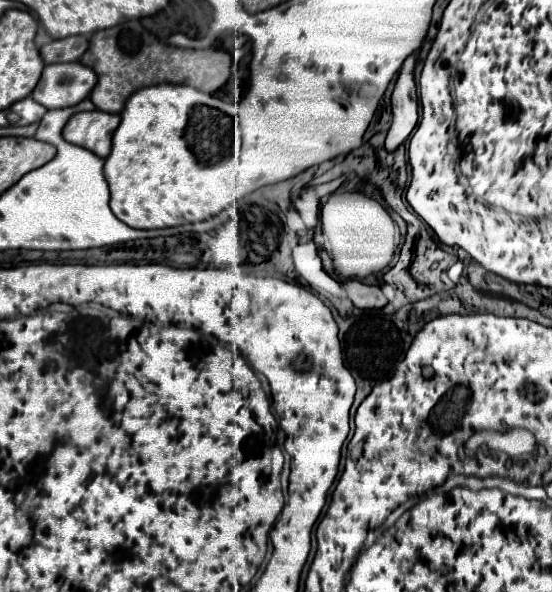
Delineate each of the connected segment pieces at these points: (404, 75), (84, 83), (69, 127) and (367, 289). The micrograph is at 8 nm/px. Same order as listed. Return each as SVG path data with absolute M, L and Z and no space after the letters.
M419 51L411 53L401 71L393 89L391 107L393 107L393 123L385 139L387 151L395 151L415 129L417 125L417 85L415 85L415 65L419 59Z
M79 61L45 65L41 81L33 89L31 97L47 109L71 107L83 101L91 93L95 83L95 71Z
M81 111L71 115L63 127L65 141L93 151L97 157L107 157L111 149L111 137L117 129L121 117L105 111Z
M349 279L345 283L341 283L347 297L351 299L351 303L359 309L381 309L387 305L385 295L381 293L379 287L375 285L365 285L357 279Z

